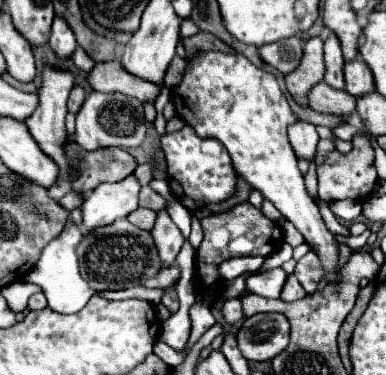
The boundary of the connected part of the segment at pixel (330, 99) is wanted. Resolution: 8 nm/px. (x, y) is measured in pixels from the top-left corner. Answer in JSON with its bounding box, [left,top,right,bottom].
[310,82,356,116]

